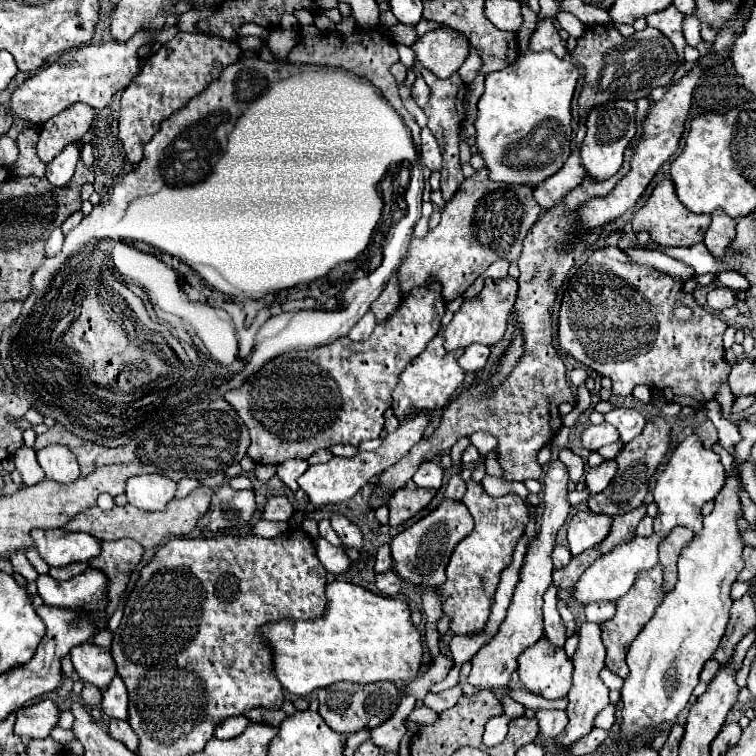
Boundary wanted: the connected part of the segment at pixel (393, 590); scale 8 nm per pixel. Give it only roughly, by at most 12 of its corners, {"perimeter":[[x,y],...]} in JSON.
{"perimeter":[[395,572],[377,574],[377,588],[385,596],[401,592]]}

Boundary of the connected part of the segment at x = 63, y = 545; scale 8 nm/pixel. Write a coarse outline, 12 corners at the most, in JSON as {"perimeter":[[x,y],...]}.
{"perimeter":[[31,530],[49,566],[89,562],[99,540],[85,532]]}

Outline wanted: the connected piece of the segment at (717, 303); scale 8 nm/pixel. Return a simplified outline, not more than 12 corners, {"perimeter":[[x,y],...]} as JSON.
{"perimeter":[[711,288],[707,306],[717,312],[733,306],[731,288]]}

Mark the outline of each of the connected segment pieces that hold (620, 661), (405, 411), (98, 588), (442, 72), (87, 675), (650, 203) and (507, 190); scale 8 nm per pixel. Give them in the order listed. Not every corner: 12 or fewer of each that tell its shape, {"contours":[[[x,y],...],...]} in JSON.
{"contours":[[[661,564],[639,572],[601,624],[605,666],[629,674],[625,652],[663,600]],[[439,332],[393,390],[397,418],[443,408],[465,380]],[[87,568],[59,582],[37,578],[37,594],[47,606],[93,612],[105,628],[107,578]],[[451,28],[421,36],[417,62],[437,78],[455,74],[469,42]],[[93,642],[71,648],[81,680],[107,688],[115,676],[111,652]],[[663,180],[631,220],[663,246],[703,242],[709,214],[693,214]],[[467,178],[413,238],[401,294],[443,302],[495,260],[515,262],[541,206],[533,188]]]}

